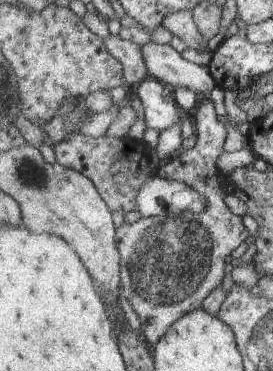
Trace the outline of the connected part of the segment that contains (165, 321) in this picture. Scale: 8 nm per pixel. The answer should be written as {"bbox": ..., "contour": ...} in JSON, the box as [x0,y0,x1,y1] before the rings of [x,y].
{"bbox":[117,97,250,345],"contour":[[[203,97],[197,100],[196,107],[192,113],[193,121],[196,125],[197,143],[193,149],[189,149],[185,155],[181,151],[177,152],[177,159],[193,159],[189,163],[167,163],[159,171],[161,177],[171,177],[171,175],[189,175],[191,185],[197,187],[206,198],[207,207],[201,214],[193,214],[192,211],[182,211],[181,213],[167,214],[163,211],[143,215],[141,219],[132,224],[123,223],[117,231],[117,242],[119,246],[119,285],[122,289],[123,297],[126,297],[131,306],[139,315],[141,329],[146,335],[150,344],[155,345],[162,339],[168,329],[185,314],[194,309],[203,307],[203,301],[217,287],[223,283],[225,269],[227,269],[227,257],[231,255],[233,249],[237,249],[245,239],[250,237],[249,229],[243,223],[243,216],[234,215],[231,209],[225,203],[225,193],[221,188],[221,183],[217,181],[221,172],[218,166],[218,159],[221,153],[225,151],[225,141],[227,141],[227,127],[219,121],[215,113],[215,105],[209,97]]]}

